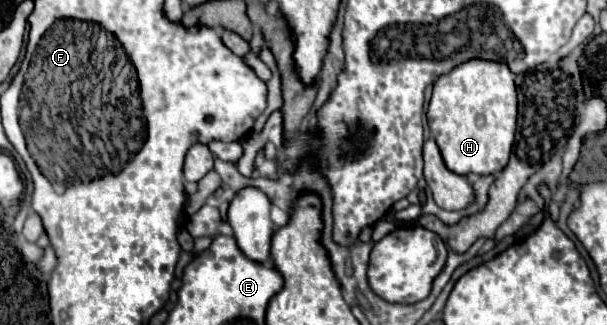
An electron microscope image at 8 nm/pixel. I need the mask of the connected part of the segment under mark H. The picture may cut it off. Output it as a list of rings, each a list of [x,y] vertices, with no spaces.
[[[472,58],[434,82],[434,94],[428,106],[428,124],[446,166],[456,174],[500,172],[510,158],[516,118],[518,100],[514,76],[502,62]]]

